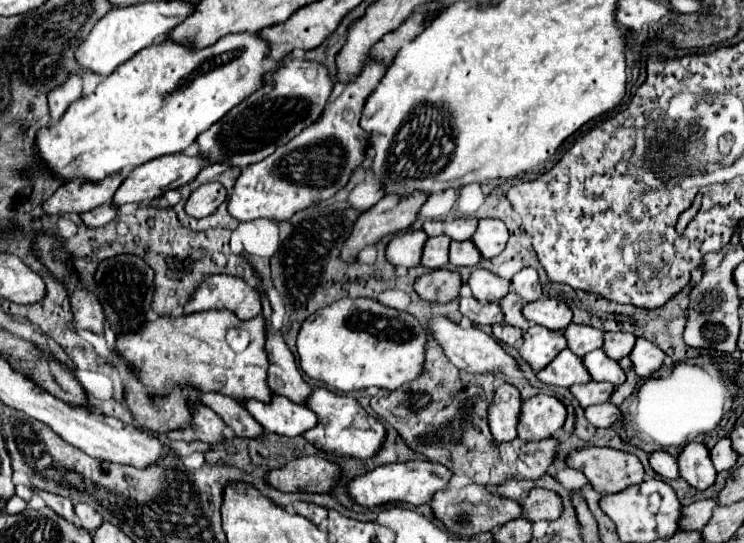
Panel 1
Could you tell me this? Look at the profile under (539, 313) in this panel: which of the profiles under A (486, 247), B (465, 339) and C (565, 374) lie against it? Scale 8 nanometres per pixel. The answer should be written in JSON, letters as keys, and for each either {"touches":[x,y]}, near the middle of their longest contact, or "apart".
{"A":"apart","B":"apart","C":"apart"}

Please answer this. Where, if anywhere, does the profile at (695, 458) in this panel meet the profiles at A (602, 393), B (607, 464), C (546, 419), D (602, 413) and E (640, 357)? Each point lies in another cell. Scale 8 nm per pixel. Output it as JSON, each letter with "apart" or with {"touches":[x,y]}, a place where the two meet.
{"A":"apart","B":"apart","C":"apart","D":"apart","E":"apart"}

